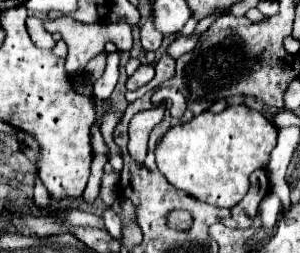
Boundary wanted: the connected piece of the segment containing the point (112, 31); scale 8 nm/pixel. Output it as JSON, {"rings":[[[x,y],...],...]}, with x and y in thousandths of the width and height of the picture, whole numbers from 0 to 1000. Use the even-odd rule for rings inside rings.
{"rings":[[[197,67],[197,75],[143,75],[143,107],[163,130],[197,130],[217,170],[230,178],[230,217],[217,273],[230,296],[277,289],[297,233],[310,233],[323,209],[343,202],[357,162],[377,162],[397,202],[430,202],[443,178],[437,115],[417,91],[303,91],[277,99],[243,83],[237,67]]]}

